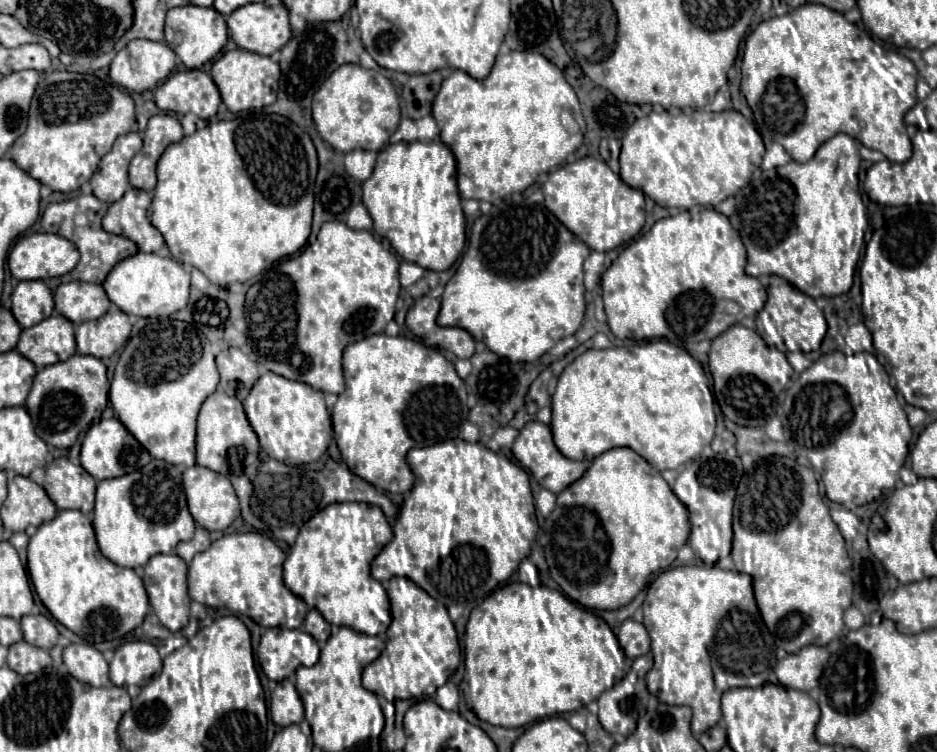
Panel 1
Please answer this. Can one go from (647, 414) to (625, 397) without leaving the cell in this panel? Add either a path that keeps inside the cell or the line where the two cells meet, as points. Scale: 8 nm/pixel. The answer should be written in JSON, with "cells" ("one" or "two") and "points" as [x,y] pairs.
{"cells":"one","points":[[635,408]]}

